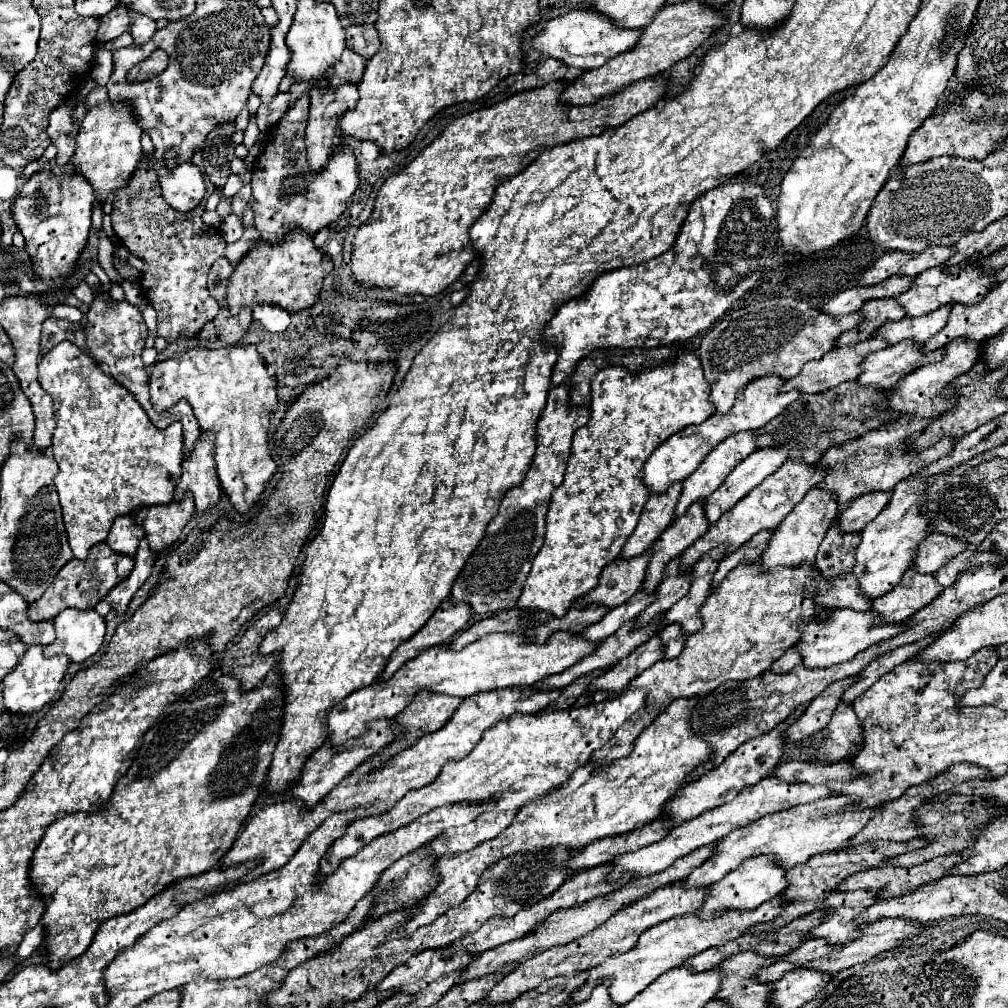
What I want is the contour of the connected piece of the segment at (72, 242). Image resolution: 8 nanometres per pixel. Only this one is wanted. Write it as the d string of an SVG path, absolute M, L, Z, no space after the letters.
M37 171L23 185L19 197L11 203L11 217L15 219L19 231L27 241L27 253L33 261L33 271L43 279L53 279L63 283L73 271L89 235L91 227L91 207L93 207L93 187L81 175L47 175Z

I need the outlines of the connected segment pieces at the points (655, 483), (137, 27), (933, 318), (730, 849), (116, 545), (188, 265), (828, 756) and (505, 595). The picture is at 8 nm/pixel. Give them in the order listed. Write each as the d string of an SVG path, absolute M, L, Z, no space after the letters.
M767 375L767 377L755 379L753 383L747 383L745 389L737 395L735 405L731 407L729 413L725 413L725 415L721 415L721 413L711 415L709 419L705 419L705 423L681 429L679 433L675 433L667 441L663 441L653 451L653 455L649 455L649 459L643 465L643 483L649 489L649 493L665 493L673 483L683 481L729 435L739 433L739 431L759 429L765 423L769 423L775 415L779 415L789 403L793 403L799 397L799 391L779 393L781 385L783 385L783 381L777 375Z
M137 15L137 19L133 21L131 25L131 37L133 37L133 43L135 45L145 45L153 33L155 33L155 21L149 19L147 15Z
M949 305L941 307L925 317L905 317L901 321L893 321L893 323L885 323L883 327L877 329L877 335L873 337L881 337L885 339L887 345L895 345L901 341L913 341L917 345L927 343L935 333L939 333L945 323L947 323L947 315L949 315Z
M835 795L827 799L817 799L807 805L789 807L785 811L777 811L773 815L765 815L753 823L747 823L745 827L731 831L725 839L719 839L713 847L711 857L703 861L699 867L695 867L685 879L677 881L677 885L685 889L707 887L715 883L717 879L725 877L729 871L733 871L733 867L739 867L745 859L753 859L757 855L769 855L775 859L779 867L789 869L789 867L795 867L797 863L805 863L809 857L817 853L843 849L847 841L853 835L857 835L873 815L873 809L843 811L843 807L853 801L857 799L847 797L847 795Z
M121 515L113 521L109 535L107 535L107 545L115 551L115 553L123 553L123 555L135 555L135 549L141 541L141 537L145 537L145 529L137 527L137 523L133 523L131 515Z
M143 157L131 181L115 193L111 211L113 231L121 243L147 265L141 275L141 293L155 307L157 333L167 343L175 341L179 335L197 335L219 311L219 303L207 291L207 273L213 261L225 255L223 249L227 243L215 227L209 231L201 221L207 198L214 191L215 185L207 178L206 194L193 211L173 211L161 195L155 159Z
M839 703L827 725L823 739L813 741L809 755L823 763L839 763L853 759L863 747L863 727L861 719L855 715L849 703Z
M569 385L553 387L547 395L547 405L537 421L535 439L537 449L521 485L511 487L501 505L499 515L487 525L485 537L479 547L467 559L463 571L455 579L449 601L467 603L473 613L495 613L517 605L521 589L525 585L531 561L543 545L545 535L545 513L555 487L563 483L567 461L571 455L571 439L577 427L589 421L589 411L569 405Z

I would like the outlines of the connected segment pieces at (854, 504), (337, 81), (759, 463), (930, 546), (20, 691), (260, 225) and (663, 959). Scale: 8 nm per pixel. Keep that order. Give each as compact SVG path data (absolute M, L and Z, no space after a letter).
M869 493L853 499L845 509L839 511L835 523L845 533L859 533L869 521L875 519L875 515L889 503L891 493Z
M343 49L343 55L341 55L339 63L335 63L333 67L327 69L330 86L339 87L345 79L359 83L361 75L363 75L363 69L365 69L365 59L357 53L351 53L351 51Z
M759 449L741 461L721 483L721 487L705 499L705 519L709 525L715 525L725 511L755 489L765 477L775 473L785 459L787 449Z
M931 533L925 537L925 541L919 543L917 555L913 559L913 567L921 573L935 573L937 567L945 565L953 555L965 551L969 545L965 541L957 541L949 535Z
M41 645L27 647L21 663L3 679L3 697L5 697L7 711L13 711L13 713L41 711L47 703L51 703L51 699L59 691L59 685L67 673L67 667L69 667L69 659L65 659L65 655L45 657Z
M309 95L297 99L281 123L267 131L265 147L259 157L257 167L253 169L253 211L255 227L261 237L269 243L277 243L293 227L301 227L307 233L317 233L319 229L337 221L337 217L347 209L351 195L359 185L357 177L357 159L349 145L335 147L329 155L327 169L311 171L307 165L305 149L305 125L309 115Z
M775 897L775 899L765 901L761 907L751 909L751 911L729 909L721 917L715 917L715 919L709 919L709 921L701 921L693 913L689 913L689 915L681 915L681 917L673 917L669 921L663 921L661 925L655 925L651 929L645 929L633 949L629 949L623 955L609 957L601 965L593 967L589 979L577 991L573 991L571 1003L573 1005L575 1003L583 1003L585 999L589 999L589 995L591 995L595 985L603 983L605 979L611 979L609 997L611 997L611 1001L617 1007L621 1007L621 1005L629 1003L639 991L643 991L659 975L663 975L665 971L669 971L673 967L679 967L687 957L697 955L697 953L701 953L701 951L705 951L709 947L717 947L717 945L721 945L721 943L725 943L729 939L741 937L755 923L765 923L765 921L775 919L781 913L781 905L783 905L783 899Z

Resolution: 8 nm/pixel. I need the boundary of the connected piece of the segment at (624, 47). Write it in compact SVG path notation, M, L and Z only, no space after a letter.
M583 9L583 11L569 11L561 17L549 19L545 29L531 39L531 47L547 57L563 61L567 67L595 69L601 67L607 59L615 57L617 53L633 49L639 35L641 29L619 29L611 23L609 17Z

